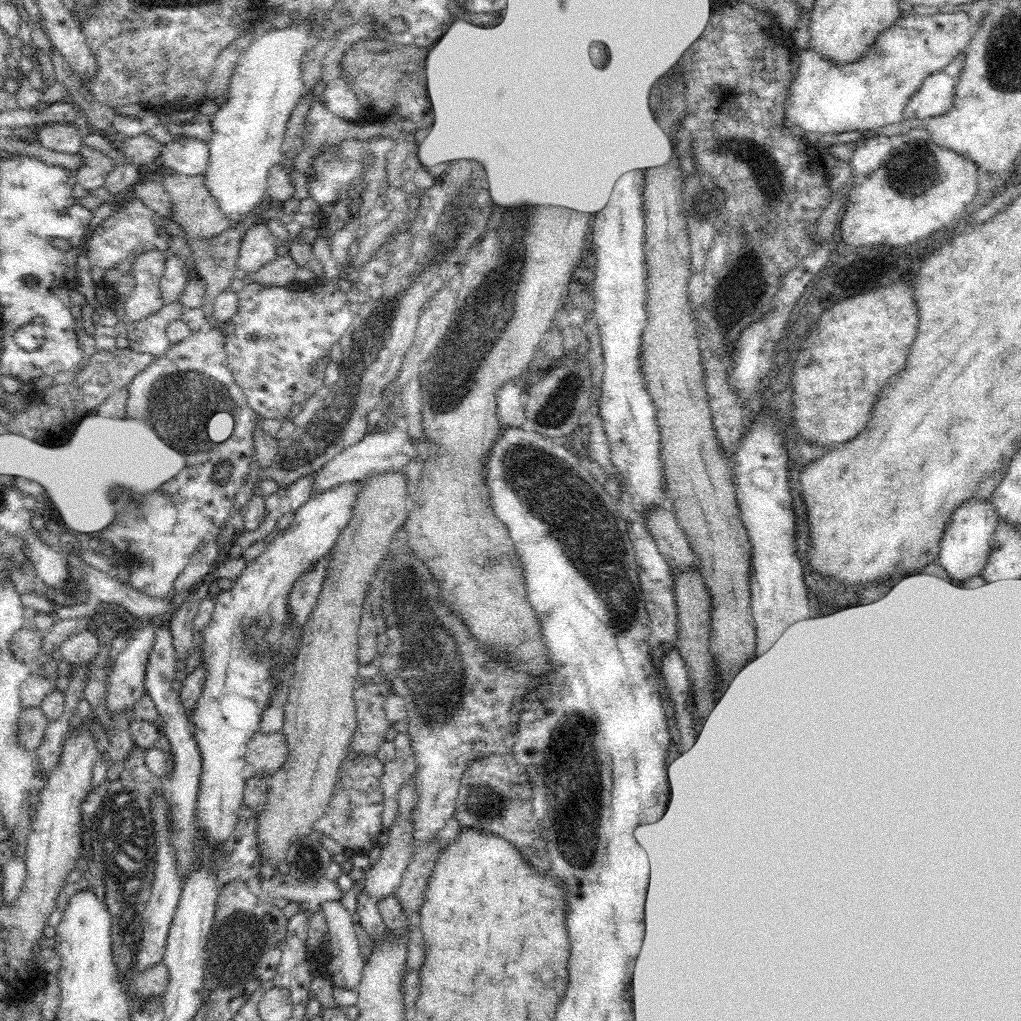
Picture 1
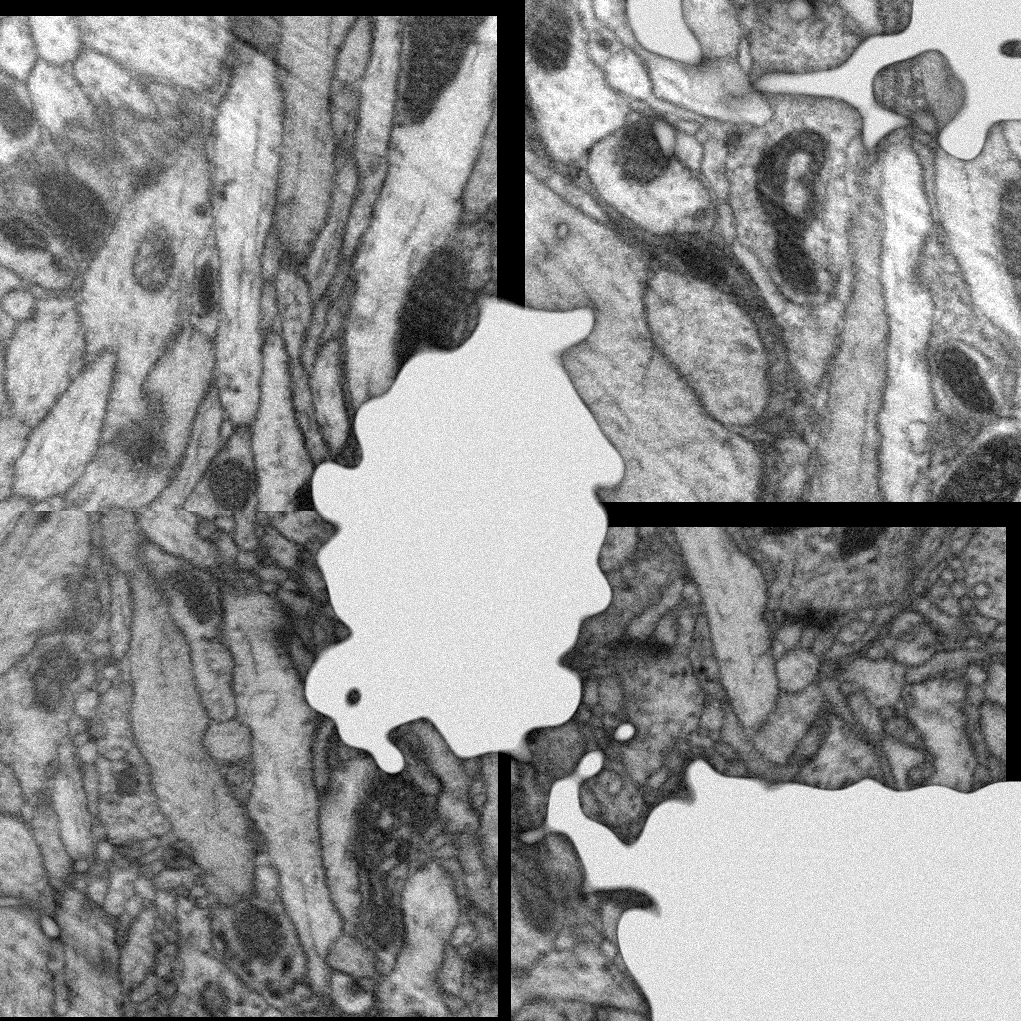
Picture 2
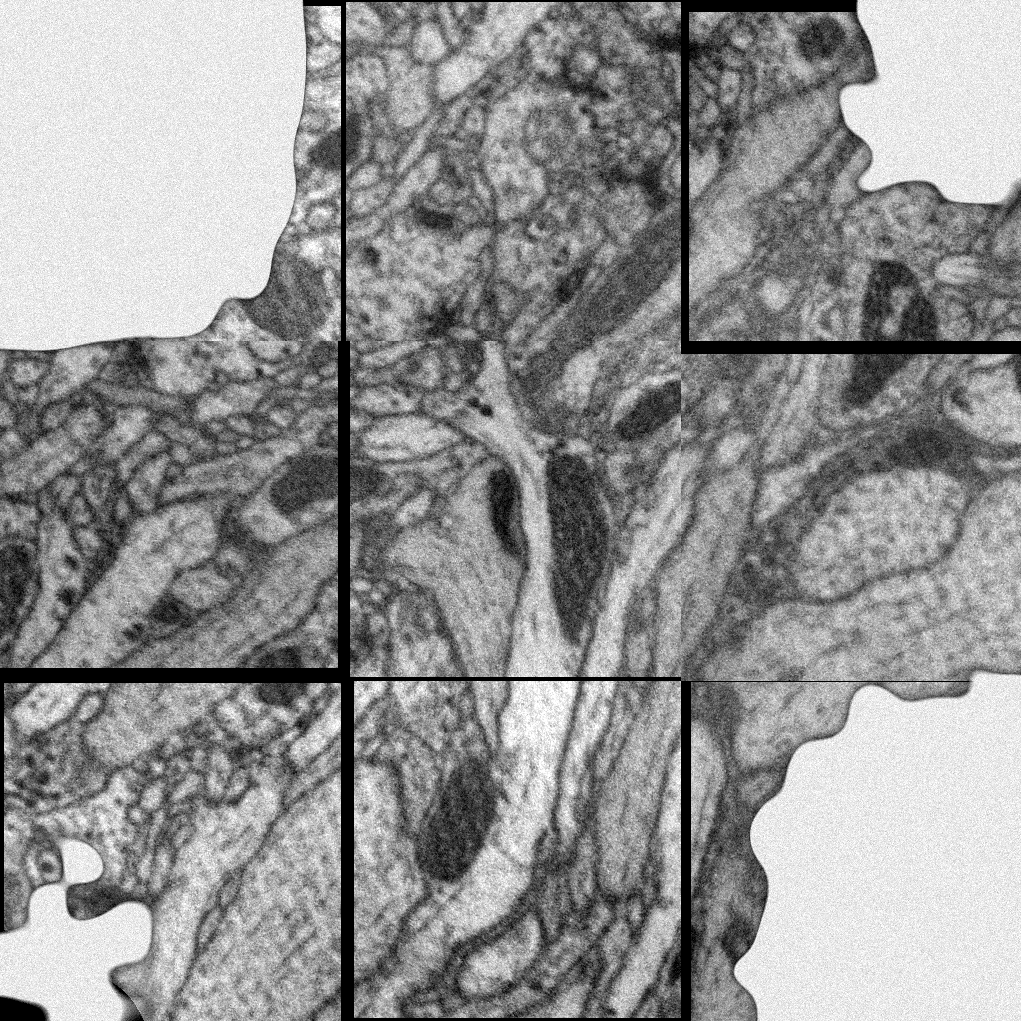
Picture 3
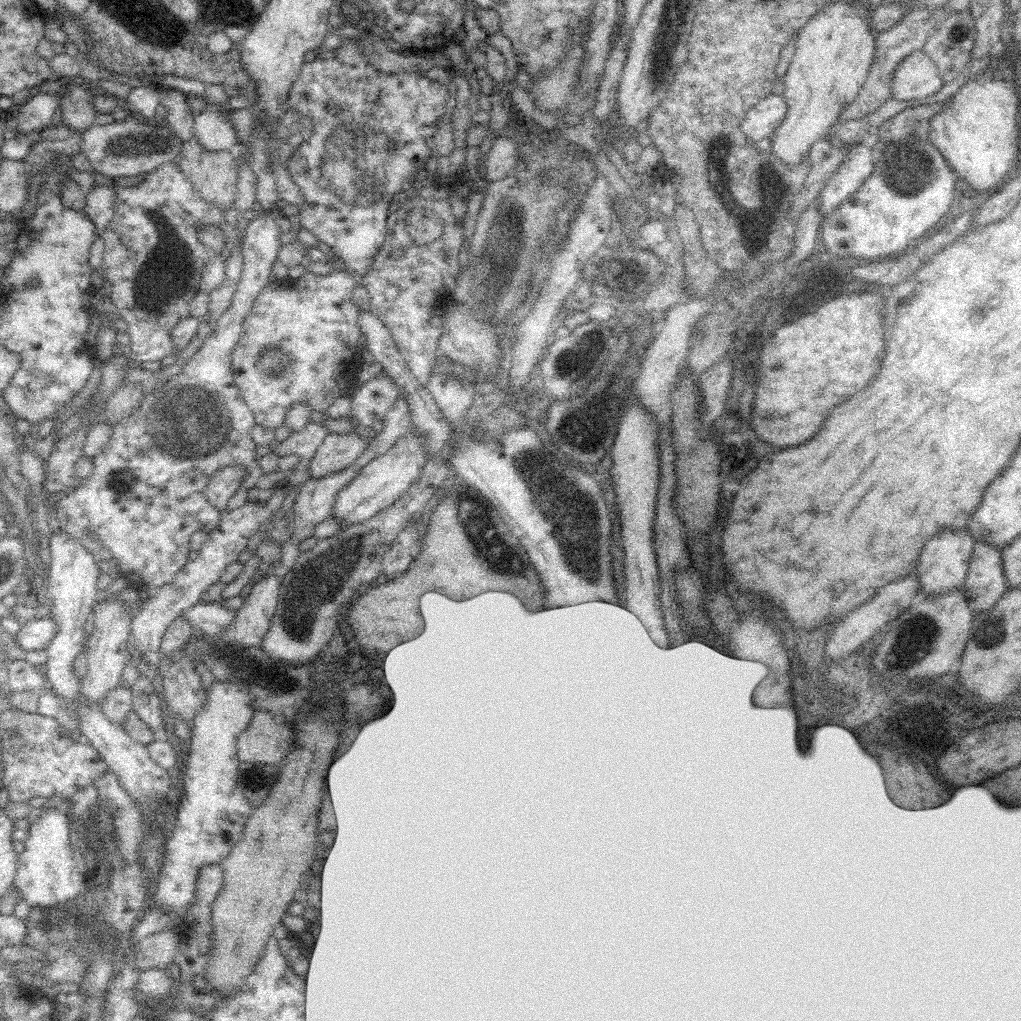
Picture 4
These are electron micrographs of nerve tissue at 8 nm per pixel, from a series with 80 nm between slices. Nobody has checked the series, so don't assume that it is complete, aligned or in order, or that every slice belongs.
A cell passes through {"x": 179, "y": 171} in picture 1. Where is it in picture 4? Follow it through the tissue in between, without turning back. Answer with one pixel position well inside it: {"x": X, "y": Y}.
{"x": 213, "y": 133}

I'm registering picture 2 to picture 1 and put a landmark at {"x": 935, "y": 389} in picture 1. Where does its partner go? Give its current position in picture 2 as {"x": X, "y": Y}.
{"x": 620, "y": 370}

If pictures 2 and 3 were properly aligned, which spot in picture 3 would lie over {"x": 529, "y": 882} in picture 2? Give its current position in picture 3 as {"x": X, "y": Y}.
{"x": 563, "y": 350}

